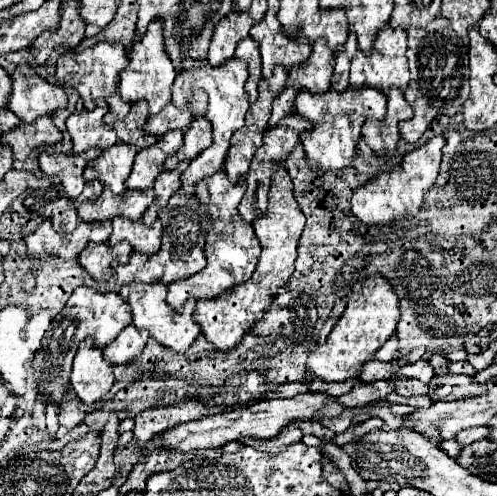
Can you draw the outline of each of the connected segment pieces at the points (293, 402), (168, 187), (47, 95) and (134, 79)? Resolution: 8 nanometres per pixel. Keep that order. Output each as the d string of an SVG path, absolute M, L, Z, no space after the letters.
M302 393L290 399L260 399L250 407L238 407L222 415L212 415L200 421L182 423L174 429L164 431L162 437L164 437L164 443L172 447L172 451L180 451L180 453L188 453L194 449L218 449L218 447L224 447L228 441L236 441L242 437L260 437L260 439L276 437L286 427L286 423L294 419L302 421L302 419L312 419L314 415L318 415L318 421L322 421L324 417L330 417L330 419L338 417L342 411L344 407L338 403L338 399L324 393Z
M182 161L176 169L162 171L162 175L154 181L154 193L156 193L156 197L154 197L152 205L148 207L148 211L142 215L142 223L144 225L150 225L154 219L158 219L158 211L162 211L162 207L168 203L170 195L180 189L180 177L182 177L186 165L188 163Z
M20 63L12 73L12 93L6 105L24 123L36 117L52 115L56 109L66 107L66 93L60 85L42 79L28 63Z
M154 19L148 25L146 33L140 35L130 47L130 63L120 73L120 95L124 99L130 99L130 103L134 103L138 99L146 99L150 113L158 113L158 111L162 111L162 107L166 107L170 103L170 87L174 83L174 77L176 77L176 69L164 47L162 19Z

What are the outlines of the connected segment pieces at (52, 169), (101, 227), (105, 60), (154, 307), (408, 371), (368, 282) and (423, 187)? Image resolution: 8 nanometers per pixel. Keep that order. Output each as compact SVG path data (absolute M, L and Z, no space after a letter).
M90 147L82 155L58 155L52 152L43 151L39 155L38 163L40 170L48 176L57 176L72 199L78 197L84 189L84 167L88 161L98 157L102 153L100 147Z
M50 219L42 221L38 229L26 237L30 257L44 259L46 255L58 255L62 259L76 259L78 253L90 243L106 243L112 233L110 221L80 223L72 233L56 233Z
M100 41L94 47L82 51L62 53L56 61L56 77L60 81L66 81L70 87L74 87L80 93L86 109L94 109L96 99L106 99L110 111L114 111L118 117L126 117L132 105L118 95L118 73L122 71L122 67L126 67L126 63L128 63L128 53L120 43Z
M152 281L152 283L130 283L130 291L128 291L128 303L132 307L132 315L134 315L134 325L138 329L146 329L158 343L162 343L164 347L170 347L178 353L186 351L192 341L200 335L200 325L194 321L194 311L197 300L193 297L186 301L186 305L176 311L166 303L166 285L160 281Z
M421 359L415 364L405 365L398 370L401 377L416 378L424 383L429 383L434 375L429 359Z
M370 275L362 279L362 283L352 287L352 295L346 303L346 311L336 321L334 329L330 331L324 345L308 355L308 371L314 377L322 377L328 383L340 383L360 373L360 367L366 359L370 359L384 341L396 331L400 319L398 295L394 293L392 285L382 275Z
M436 135L430 141L426 141L422 147L410 151L404 155L400 161L398 169L384 171L376 177L372 177L366 185L358 187L352 195L352 211L354 215L370 225L370 223L392 223L400 217L414 217L420 211L422 197L424 193L434 185L438 169L440 169L440 159L442 159L442 147L444 147L444 137Z

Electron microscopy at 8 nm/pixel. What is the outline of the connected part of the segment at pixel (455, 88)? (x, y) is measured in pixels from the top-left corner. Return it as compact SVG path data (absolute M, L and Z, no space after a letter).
M438 15L428 27L424 29L408 29L408 51L410 63L410 83L404 91L406 101L414 109L414 117L400 123L400 135L408 143L416 143L426 127L432 123L436 115L456 115L462 109L462 103L468 99L468 47L450 27L450 21Z

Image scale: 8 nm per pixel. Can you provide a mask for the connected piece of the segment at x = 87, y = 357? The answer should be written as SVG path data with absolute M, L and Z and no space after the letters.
M86 339L78 347L70 383L84 403L94 403L110 391L114 383L112 363L102 357L102 349L94 347L94 339Z

